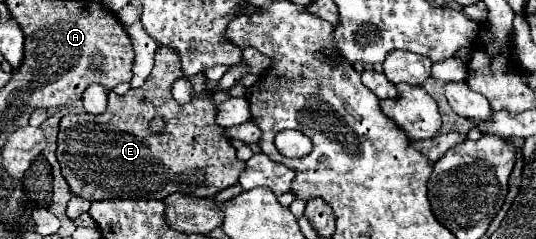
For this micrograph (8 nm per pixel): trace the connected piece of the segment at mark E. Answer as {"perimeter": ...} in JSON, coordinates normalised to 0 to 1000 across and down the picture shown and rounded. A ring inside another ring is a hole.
{"perimeter":[[[300,192],[289,218],[289,276],[274,343],[244,377],[233,402],[203,393],[203,444],[192,477],[144,477],[144,485],[118,485],[110,519],[110,611],[106,611],[106,669],[114,686],[114,728],[125,753],[129,803],[136,820],[159,828],[166,845],[207,837],[207,828],[285,828],[308,837],[315,812],[334,803],[364,828],[394,828],[409,795],[435,778],[457,703],[457,678],[446,678],[438,653],[438,619],[431,611],[427,577],[416,569],[416,536],[401,519],[401,435],[390,402],[390,368],[382,360],[382,310],[368,310],[349,326],[360,351],[360,410],[349,435],[334,435],[319,368],[326,335],[341,326],[338,251],[330,243],[326,209]],[[289,485],[304,485],[312,502],[304,561],[278,552],[278,510]]]}

